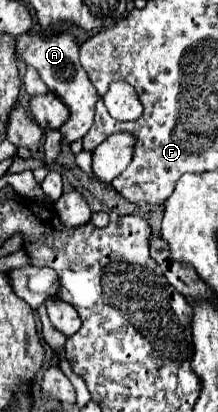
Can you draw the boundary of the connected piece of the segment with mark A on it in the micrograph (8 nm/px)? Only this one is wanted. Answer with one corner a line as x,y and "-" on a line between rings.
44,31
42,33
24,33
24,37
16,39
16,57
24,65
34,67
38,71
38,75
42,77
42,81
48,85
48,89
70,109
70,119
60,129
62,137
68,141
82,139
88,133
88,129
92,127
94,105
98,101
98,93
96,93
94,85
90,83
84,67
80,65
78,41
74,37
74,33
70,33
70,31
62,31
56,35
48,35

